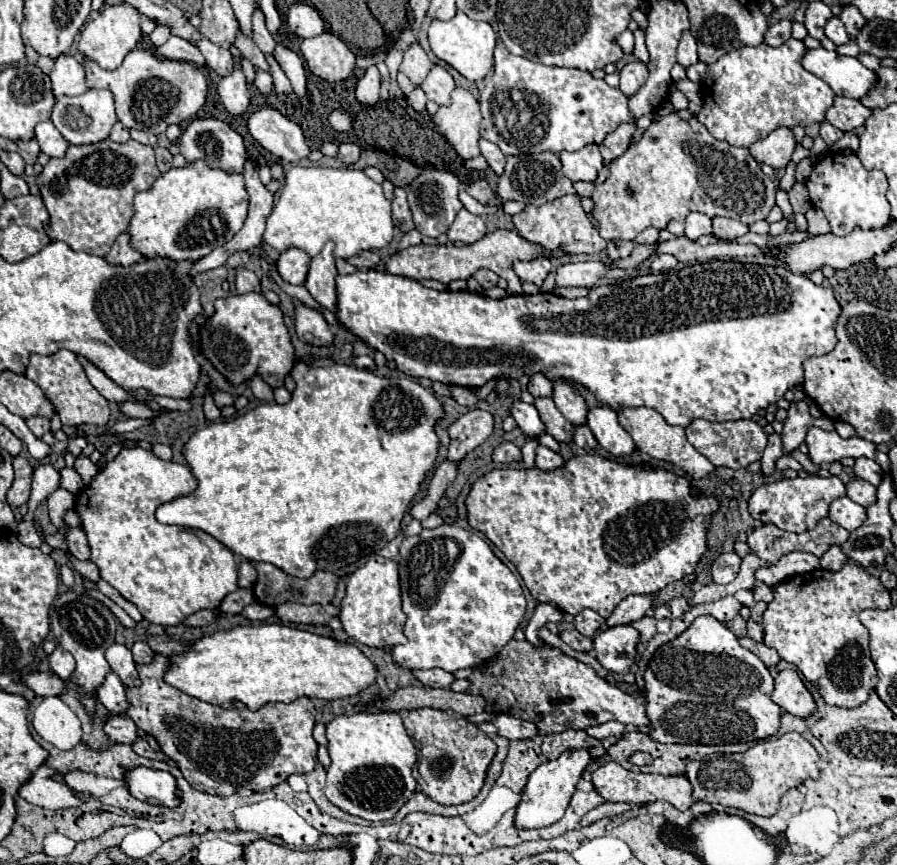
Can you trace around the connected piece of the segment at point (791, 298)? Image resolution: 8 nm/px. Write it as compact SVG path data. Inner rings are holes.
M709 261L697 263L693 267L677 271L657 273L657 275L637 275L625 281L617 281L611 285L591 287L589 295L583 299L565 299L555 293L537 293L537 295L507 295L503 299L491 299L483 293L471 291L435 291L427 289L421 283L391 275L379 273L375 269L357 271L353 275L337 275L337 317L339 321L355 333L363 343L381 351L387 359L397 363L397 369L407 377L427 377L431 381L441 381L445 385L459 385L459 387L483 387L487 381L505 377L505 379L519 379L521 375L535 375L543 373L547 379L563 379L569 383L577 383L587 387L603 407L619 411L621 407L651 407L655 409L669 425L687 427L693 419L701 417L713 423L721 421L737 421L737 419L751 419L759 409L775 405L787 389L803 383L803 361L813 355L829 353L835 343L835 321L841 315L841 305L837 303L833 289L825 289L815 285L805 275L793 275L783 265L769 267L769 265L751 265L751 263L737 263L737 261Z

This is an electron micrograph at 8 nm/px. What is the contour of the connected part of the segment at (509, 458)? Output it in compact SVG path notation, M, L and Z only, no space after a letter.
M501 443L495 453L493 453L493 461L495 463L513 463L513 461L521 461L521 449L515 447L513 443Z

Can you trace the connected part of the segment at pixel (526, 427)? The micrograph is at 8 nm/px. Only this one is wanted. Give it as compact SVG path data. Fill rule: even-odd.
M515 401L511 407L511 415L527 439L539 439L541 435L545 435L545 425L533 405Z

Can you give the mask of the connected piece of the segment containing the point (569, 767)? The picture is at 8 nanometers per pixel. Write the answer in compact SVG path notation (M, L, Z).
M571 749L563 753L555 761L547 761L539 765L527 779L527 785L521 793L521 801L517 805L515 813L515 827L517 829L535 829L535 827L549 827L555 821L559 821L569 805L569 799L577 787L577 781L585 767L591 763L589 753L585 749Z

